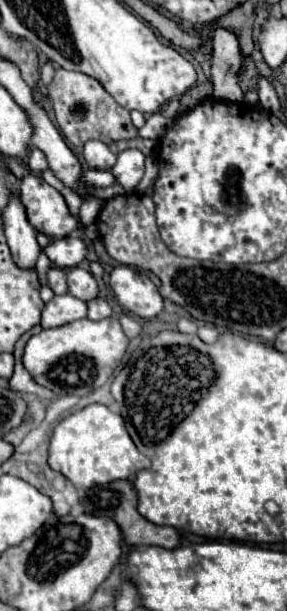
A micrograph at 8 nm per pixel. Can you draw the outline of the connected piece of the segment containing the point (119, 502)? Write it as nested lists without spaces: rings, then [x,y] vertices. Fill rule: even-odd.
[[[119,479],[119,481],[91,489],[89,495],[85,497],[85,513],[91,513],[91,515],[105,515],[107,513],[107,515],[111,515],[111,519],[115,519],[121,525],[123,537],[129,545],[159,545],[165,549],[175,549],[181,543],[181,535],[175,527],[159,527],[159,525],[153,525],[139,515],[137,491],[135,491],[133,483],[127,479]]]

